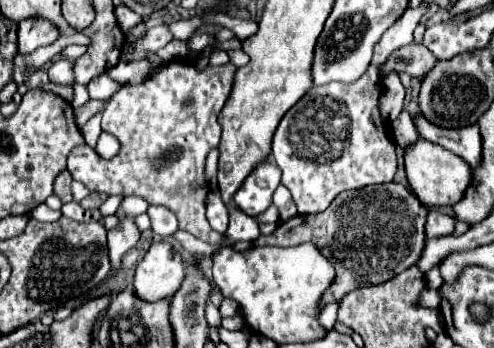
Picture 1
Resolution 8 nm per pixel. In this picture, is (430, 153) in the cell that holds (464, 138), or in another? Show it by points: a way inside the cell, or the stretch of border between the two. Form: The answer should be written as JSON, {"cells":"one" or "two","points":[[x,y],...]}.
{"cells":"two","points":[[420,138],[439,144],[456,156],[463,158],[474,168]]}

